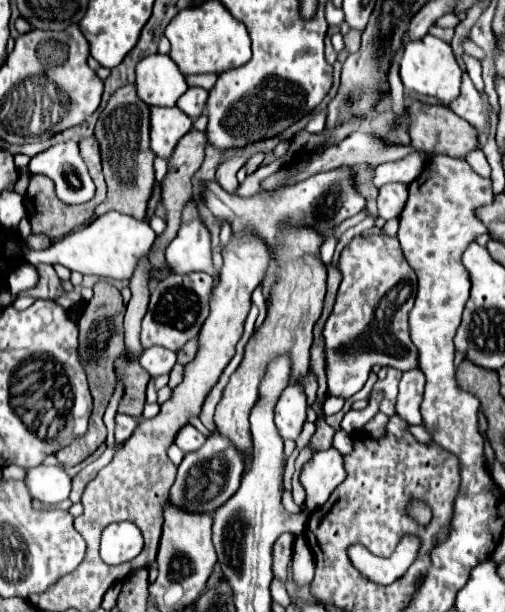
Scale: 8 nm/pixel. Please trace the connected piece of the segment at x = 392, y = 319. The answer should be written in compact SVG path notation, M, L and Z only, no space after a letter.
M372 234L368 238L362 236L352 238L352 242L340 254L338 268L342 272L342 284L338 290L334 310L324 328L326 374L328 374L328 394L350 398L366 384L368 374L376 364L392 366L402 372L418 366L418 350L410 340L408 328L408 312L412 310L416 296L416 274L404 260L398 240L380 234Z

